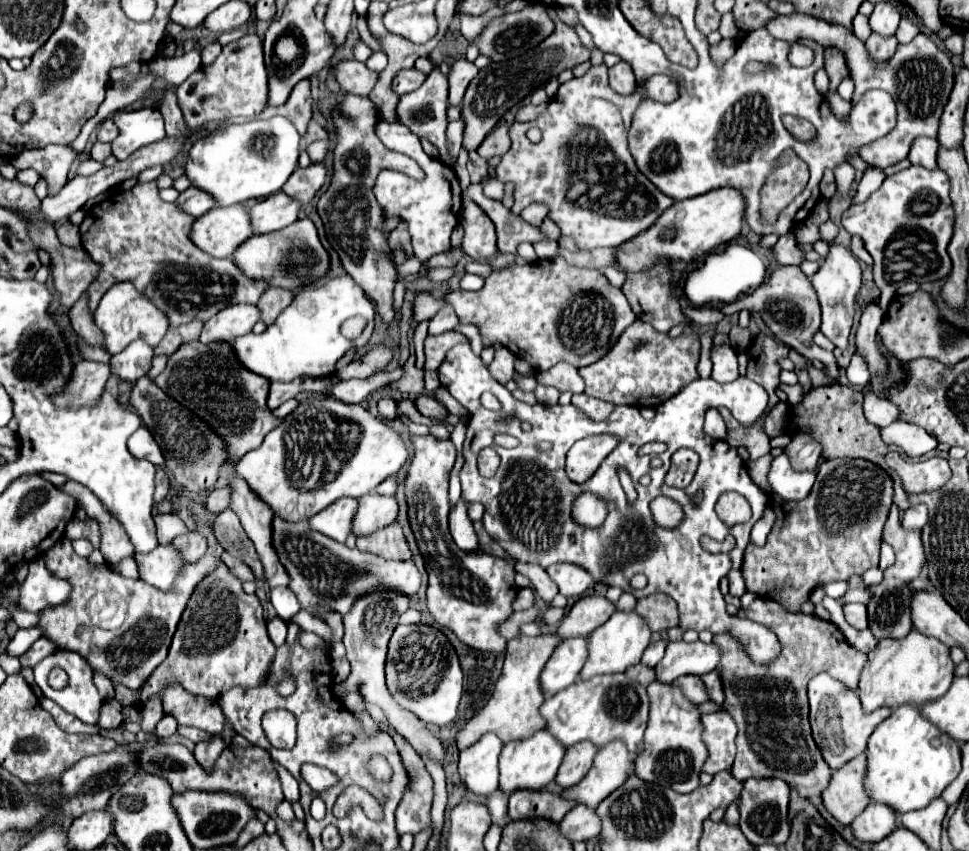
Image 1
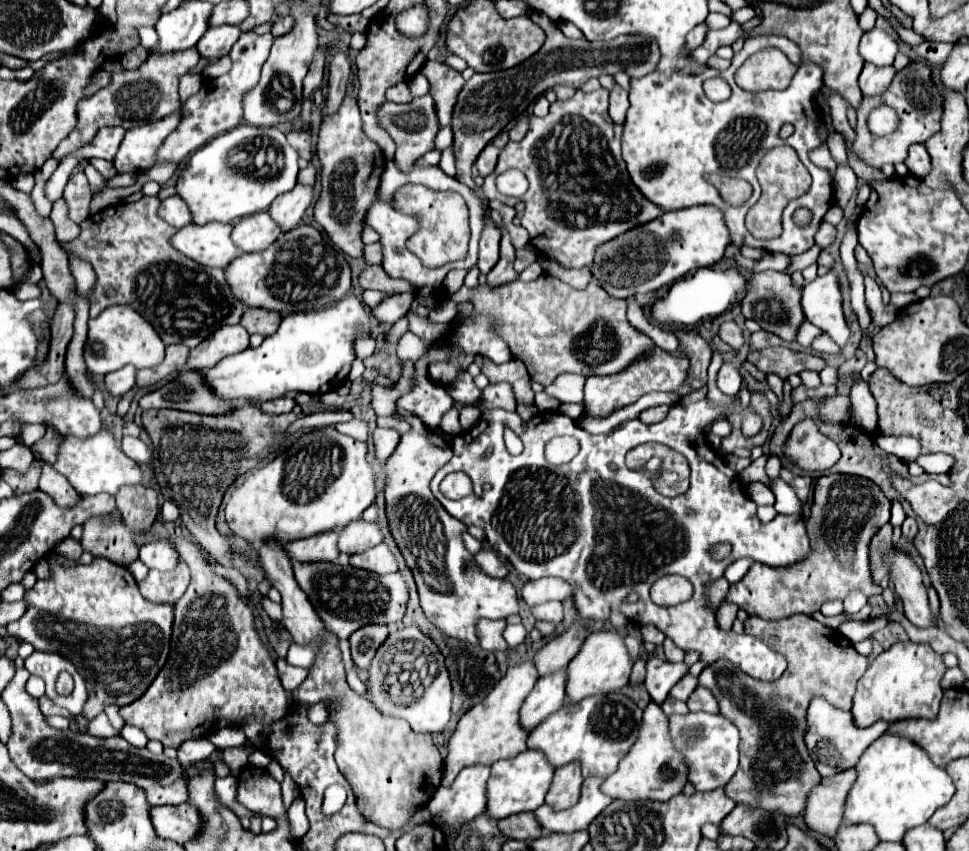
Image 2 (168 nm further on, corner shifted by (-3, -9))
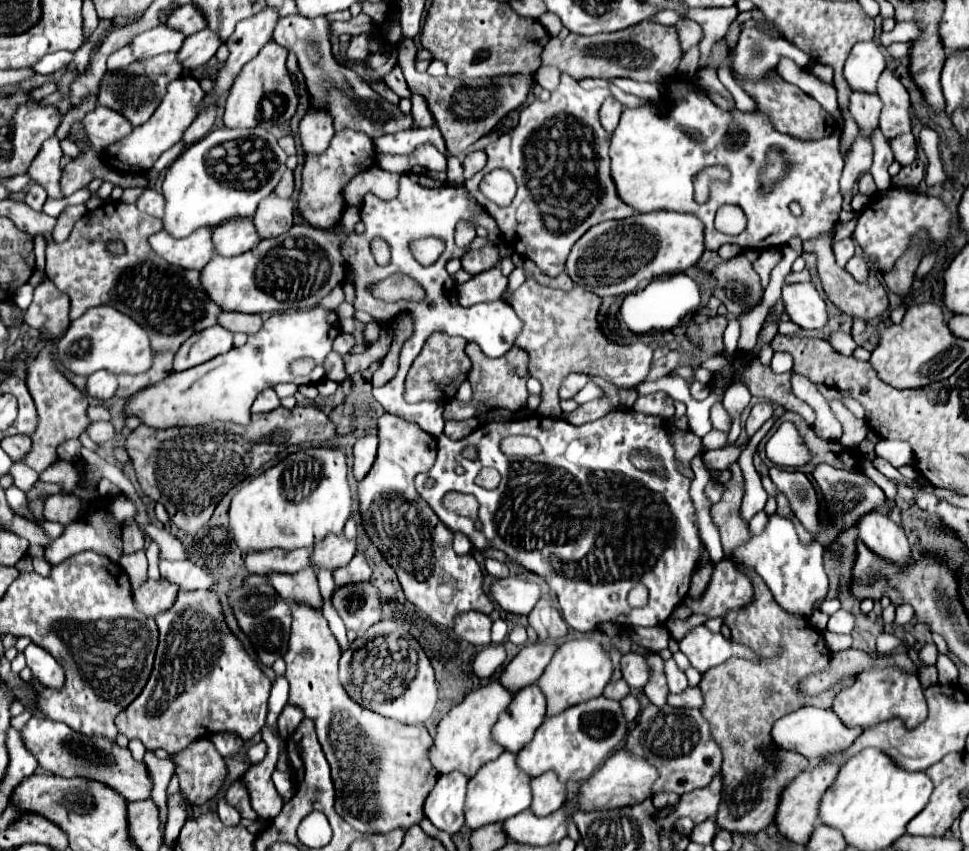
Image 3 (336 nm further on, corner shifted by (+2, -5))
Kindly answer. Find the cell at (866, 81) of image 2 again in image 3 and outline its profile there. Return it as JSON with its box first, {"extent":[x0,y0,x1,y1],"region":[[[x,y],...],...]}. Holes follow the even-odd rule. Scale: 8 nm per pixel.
{"extent":[850,92,882,136],"region":[[[852,92],[850,96],[850,114],[856,120],[862,136],[870,136],[870,132],[878,126],[878,116],[882,110],[882,100],[878,96]]]}

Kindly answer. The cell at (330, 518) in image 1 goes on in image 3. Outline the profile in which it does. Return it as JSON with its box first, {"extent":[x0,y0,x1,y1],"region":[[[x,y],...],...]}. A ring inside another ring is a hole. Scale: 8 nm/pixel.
{"extent":[244,548,312,576],"region":[[[298,548],[292,552],[286,550],[264,550],[264,552],[250,552],[244,560],[246,570],[250,574],[268,576],[272,572],[280,574],[294,574],[304,568],[312,568],[310,564],[310,550],[312,548]]]}

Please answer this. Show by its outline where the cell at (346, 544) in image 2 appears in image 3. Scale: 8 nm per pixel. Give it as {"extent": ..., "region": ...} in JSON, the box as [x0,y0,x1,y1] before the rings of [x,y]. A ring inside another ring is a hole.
{"extent":[310,536,356,570],"region":[[[330,536],[318,542],[310,554],[310,562],[316,570],[336,570],[346,566],[356,554],[356,542],[344,536]]]}

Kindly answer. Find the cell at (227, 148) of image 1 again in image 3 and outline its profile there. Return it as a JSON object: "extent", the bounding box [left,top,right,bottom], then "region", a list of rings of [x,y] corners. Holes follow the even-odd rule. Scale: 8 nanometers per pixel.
{"extent":[162,128,286,238],"region":[[[266,128],[214,130],[168,166],[162,182],[166,202],[162,226],[170,236],[184,238],[202,226],[214,228],[230,218],[252,218],[258,202],[272,194],[284,170],[286,154]]]}

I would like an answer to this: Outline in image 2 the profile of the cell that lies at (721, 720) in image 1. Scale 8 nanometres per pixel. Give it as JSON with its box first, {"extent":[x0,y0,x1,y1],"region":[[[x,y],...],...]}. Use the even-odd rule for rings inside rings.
{"extent":[669,712,739,790],"region":[[[689,712],[685,716],[669,716],[669,730],[675,742],[675,748],[683,752],[687,764],[691,764],[691,784],[699,790],[715,790],[725,786],[737,770],[739,764],[739,730],[721,714],[707,712]]]}

